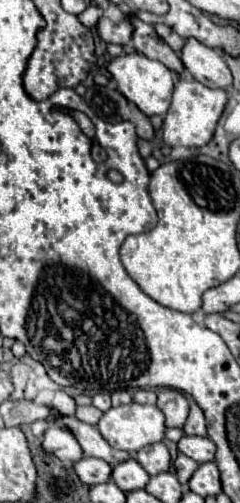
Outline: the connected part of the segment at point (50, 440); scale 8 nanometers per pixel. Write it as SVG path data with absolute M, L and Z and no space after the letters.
M51 423L49 429L43 435L43 449L55 457L59 457L61 461L79 461L83 457L83 449L75 437L75 433L71 433L71 429L67 429L63 423Z

